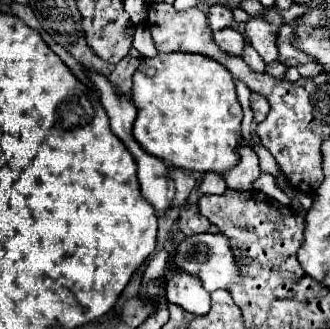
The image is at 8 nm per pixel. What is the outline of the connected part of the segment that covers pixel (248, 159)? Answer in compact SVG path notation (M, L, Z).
M240 146L240 162L234 166L234 170L224 174L224 180L228 188L232 190L252 190L254 180L260 176L258 156L250 146Z

